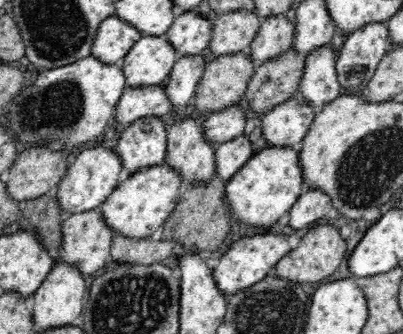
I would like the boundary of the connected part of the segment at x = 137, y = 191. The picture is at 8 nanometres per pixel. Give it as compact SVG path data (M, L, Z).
M168 164L150 166L140 172L134 172L125 180L120 180L117 188L101 204L101 215L114 234L123 234L126 238L147 238L158 235L170 213L176 208L185 185L176 170Z

